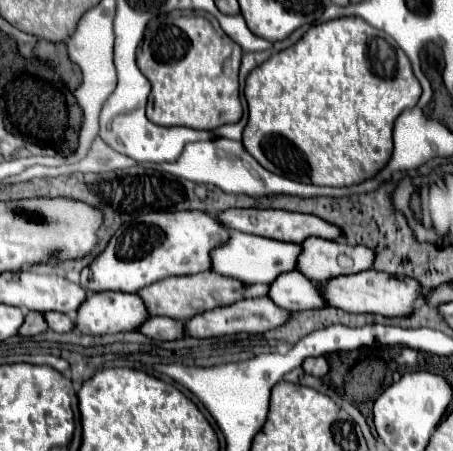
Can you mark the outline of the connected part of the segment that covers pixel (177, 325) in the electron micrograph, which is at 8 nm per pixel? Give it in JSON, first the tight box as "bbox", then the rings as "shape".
{"bbox":[139,316,185,340],"shape":[[[151,316],[139,328],[139,332],[153,338],[153,340],[179,340],[179,338],[185,338],[185,324],[175,318]]]}

